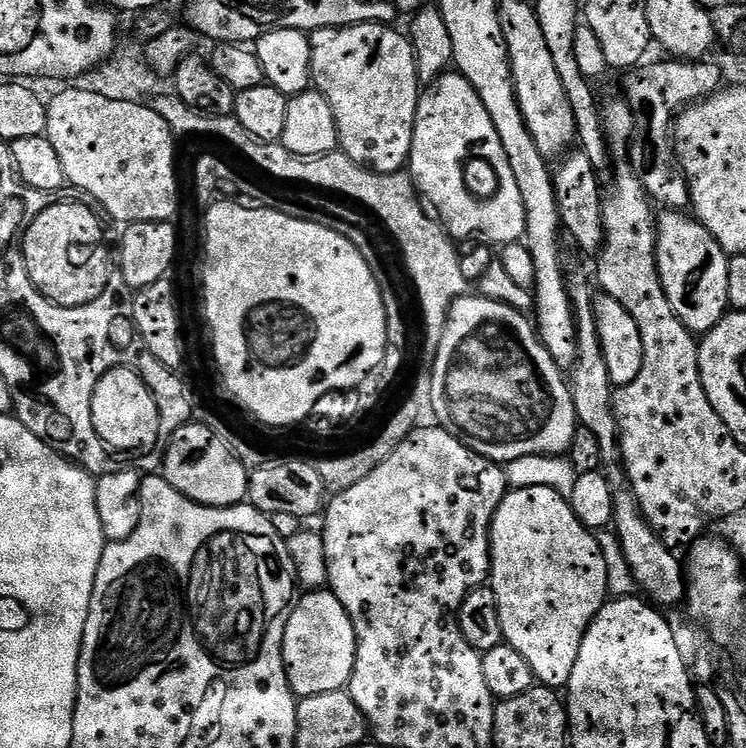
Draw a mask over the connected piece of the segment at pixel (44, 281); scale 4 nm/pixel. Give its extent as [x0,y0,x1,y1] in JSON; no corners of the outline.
[20,200,112,308]

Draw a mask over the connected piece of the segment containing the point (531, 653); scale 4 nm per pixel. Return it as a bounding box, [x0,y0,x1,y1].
[490,486,609,690]

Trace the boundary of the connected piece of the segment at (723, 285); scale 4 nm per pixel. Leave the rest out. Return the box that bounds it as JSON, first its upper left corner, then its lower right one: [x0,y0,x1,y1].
[656,210,730,334]

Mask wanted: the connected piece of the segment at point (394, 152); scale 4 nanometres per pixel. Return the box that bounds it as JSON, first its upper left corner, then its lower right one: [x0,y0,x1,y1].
[311,24,422,172]

